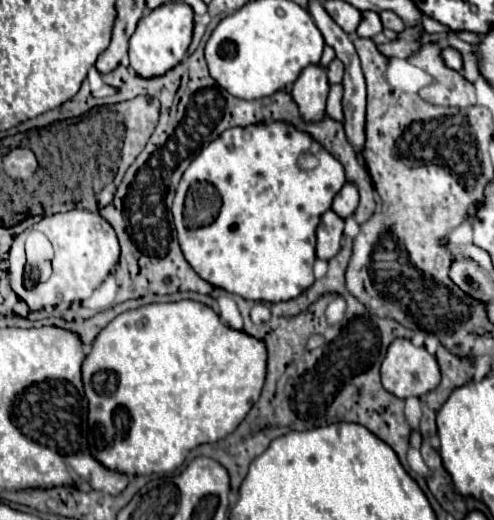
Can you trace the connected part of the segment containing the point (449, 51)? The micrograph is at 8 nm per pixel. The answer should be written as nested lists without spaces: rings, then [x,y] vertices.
[[[447,46],[447,48],[441,50],[441,58],[443,58],[443,62],[445,62],[447,68],[451,68],[455,72],[461,72],[463,70],[463,56],[461,56],[459,50]]]

